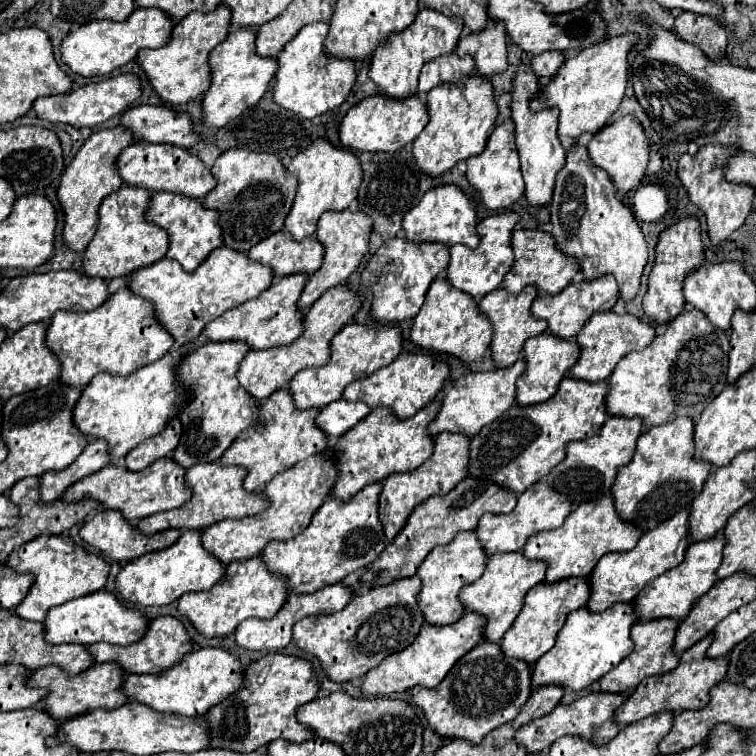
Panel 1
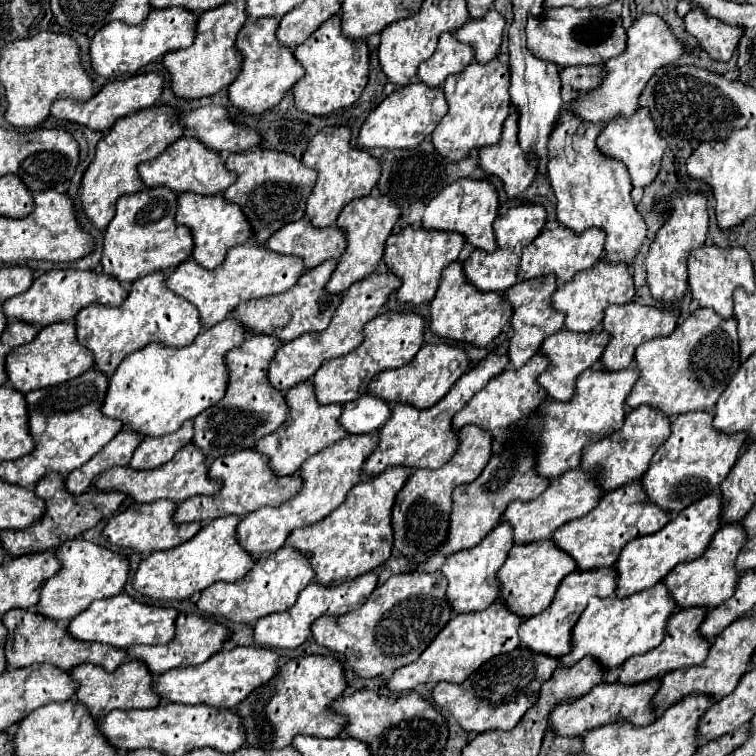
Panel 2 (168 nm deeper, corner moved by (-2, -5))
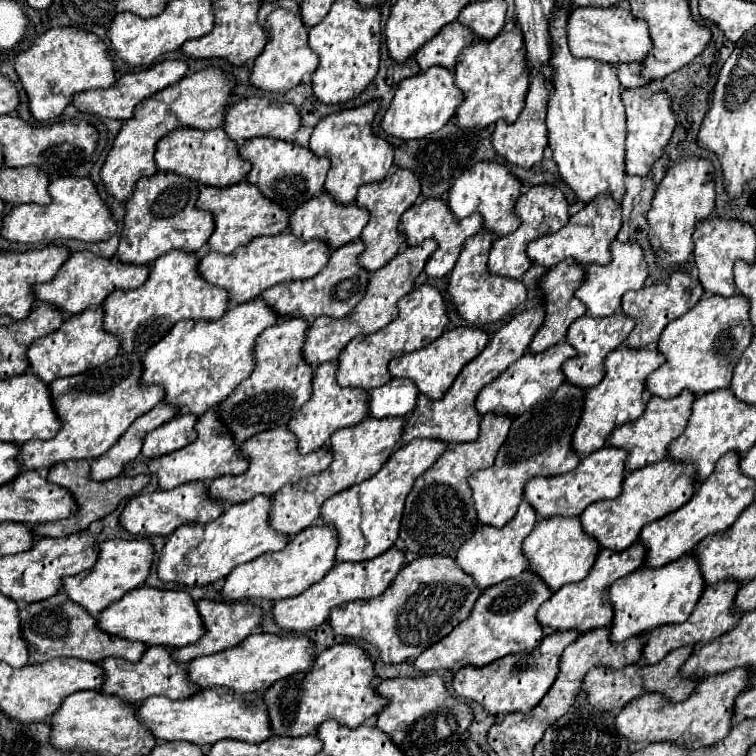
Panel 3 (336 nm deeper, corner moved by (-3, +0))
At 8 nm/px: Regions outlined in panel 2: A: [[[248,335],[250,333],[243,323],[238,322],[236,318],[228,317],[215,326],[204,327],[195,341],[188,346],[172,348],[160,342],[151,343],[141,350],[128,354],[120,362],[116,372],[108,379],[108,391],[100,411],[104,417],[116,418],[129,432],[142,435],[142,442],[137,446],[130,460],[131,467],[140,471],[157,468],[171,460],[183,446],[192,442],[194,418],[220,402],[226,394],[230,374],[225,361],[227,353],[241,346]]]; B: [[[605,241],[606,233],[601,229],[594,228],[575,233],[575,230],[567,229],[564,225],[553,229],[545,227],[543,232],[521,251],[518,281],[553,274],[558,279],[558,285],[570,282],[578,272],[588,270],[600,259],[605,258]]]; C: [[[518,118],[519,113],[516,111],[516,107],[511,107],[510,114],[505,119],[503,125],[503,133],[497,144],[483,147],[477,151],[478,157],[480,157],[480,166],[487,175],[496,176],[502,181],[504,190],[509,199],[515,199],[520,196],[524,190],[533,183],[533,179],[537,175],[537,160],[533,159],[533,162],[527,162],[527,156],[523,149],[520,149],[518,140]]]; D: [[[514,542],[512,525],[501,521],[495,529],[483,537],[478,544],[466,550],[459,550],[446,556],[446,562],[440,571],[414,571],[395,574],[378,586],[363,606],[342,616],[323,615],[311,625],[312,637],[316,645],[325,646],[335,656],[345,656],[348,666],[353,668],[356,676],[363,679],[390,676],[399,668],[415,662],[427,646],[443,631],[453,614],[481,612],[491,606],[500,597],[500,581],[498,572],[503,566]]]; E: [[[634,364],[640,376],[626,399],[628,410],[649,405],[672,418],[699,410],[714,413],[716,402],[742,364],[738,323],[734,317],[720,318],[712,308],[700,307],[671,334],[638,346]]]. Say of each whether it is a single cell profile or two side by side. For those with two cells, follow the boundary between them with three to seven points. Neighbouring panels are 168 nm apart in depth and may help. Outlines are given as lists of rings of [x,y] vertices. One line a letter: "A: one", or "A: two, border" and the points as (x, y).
A: two, border (193, 419), (186, 420), (175, 431), (170, 433), (142, 437)
B: one
C: one
D: two, border (440, 571), (447, 581), (445, 594), (453, 613)
E: one

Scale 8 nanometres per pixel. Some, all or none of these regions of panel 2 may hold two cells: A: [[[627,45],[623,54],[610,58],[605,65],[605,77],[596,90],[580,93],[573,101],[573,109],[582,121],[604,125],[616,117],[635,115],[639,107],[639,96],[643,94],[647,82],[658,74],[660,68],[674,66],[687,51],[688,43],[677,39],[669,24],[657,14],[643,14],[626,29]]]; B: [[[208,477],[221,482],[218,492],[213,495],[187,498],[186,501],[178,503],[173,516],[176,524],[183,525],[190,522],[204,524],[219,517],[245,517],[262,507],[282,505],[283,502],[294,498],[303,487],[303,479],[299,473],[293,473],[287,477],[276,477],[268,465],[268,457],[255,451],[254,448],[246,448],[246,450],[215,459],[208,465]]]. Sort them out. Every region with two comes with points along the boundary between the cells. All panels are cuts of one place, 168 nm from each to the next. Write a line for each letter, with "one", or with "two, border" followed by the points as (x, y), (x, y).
A: one
B: one

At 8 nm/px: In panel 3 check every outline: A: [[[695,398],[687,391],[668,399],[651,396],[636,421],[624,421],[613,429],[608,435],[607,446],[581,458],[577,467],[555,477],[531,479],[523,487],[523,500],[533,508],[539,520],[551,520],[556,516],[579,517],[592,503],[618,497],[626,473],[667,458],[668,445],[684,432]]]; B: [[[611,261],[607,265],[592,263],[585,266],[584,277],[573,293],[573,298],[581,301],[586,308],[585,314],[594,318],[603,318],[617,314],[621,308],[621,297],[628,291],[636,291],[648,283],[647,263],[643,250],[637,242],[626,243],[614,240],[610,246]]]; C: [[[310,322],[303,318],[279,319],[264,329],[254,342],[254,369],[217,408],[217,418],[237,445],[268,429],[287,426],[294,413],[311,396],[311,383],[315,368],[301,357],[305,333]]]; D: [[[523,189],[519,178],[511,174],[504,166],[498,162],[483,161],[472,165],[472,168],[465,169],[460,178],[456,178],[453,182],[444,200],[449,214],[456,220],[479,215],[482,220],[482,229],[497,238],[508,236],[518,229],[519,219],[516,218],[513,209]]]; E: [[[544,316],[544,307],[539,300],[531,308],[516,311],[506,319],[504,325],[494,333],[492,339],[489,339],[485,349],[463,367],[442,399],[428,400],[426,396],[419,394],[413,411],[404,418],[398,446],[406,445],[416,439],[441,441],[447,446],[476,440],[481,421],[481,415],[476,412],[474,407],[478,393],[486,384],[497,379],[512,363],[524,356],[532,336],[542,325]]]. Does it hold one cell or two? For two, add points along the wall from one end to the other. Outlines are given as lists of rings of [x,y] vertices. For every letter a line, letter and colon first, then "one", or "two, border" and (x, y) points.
A: two, border (607, 446), (621, 448), (626, 454), (623, 463), (626, 472)
B: one
C: one
D: one
E: one

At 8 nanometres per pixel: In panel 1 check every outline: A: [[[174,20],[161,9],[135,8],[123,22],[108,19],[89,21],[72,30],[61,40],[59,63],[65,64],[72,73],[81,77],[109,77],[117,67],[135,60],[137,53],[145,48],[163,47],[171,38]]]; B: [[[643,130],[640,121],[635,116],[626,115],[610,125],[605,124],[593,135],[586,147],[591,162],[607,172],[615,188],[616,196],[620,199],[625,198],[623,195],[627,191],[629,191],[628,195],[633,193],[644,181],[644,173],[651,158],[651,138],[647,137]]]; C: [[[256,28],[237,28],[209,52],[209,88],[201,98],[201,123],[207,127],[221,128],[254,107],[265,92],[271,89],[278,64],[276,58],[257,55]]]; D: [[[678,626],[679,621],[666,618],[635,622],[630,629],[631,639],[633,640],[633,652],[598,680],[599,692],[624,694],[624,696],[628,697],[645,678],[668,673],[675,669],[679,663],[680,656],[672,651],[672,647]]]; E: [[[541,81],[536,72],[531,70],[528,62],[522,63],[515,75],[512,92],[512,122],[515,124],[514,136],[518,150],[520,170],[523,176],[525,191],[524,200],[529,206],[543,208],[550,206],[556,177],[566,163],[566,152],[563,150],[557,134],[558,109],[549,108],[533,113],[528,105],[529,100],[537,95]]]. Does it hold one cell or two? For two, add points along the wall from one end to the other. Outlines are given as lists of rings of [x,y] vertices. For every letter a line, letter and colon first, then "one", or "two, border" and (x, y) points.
A: one
B: one
C: one
D: one
E: one

